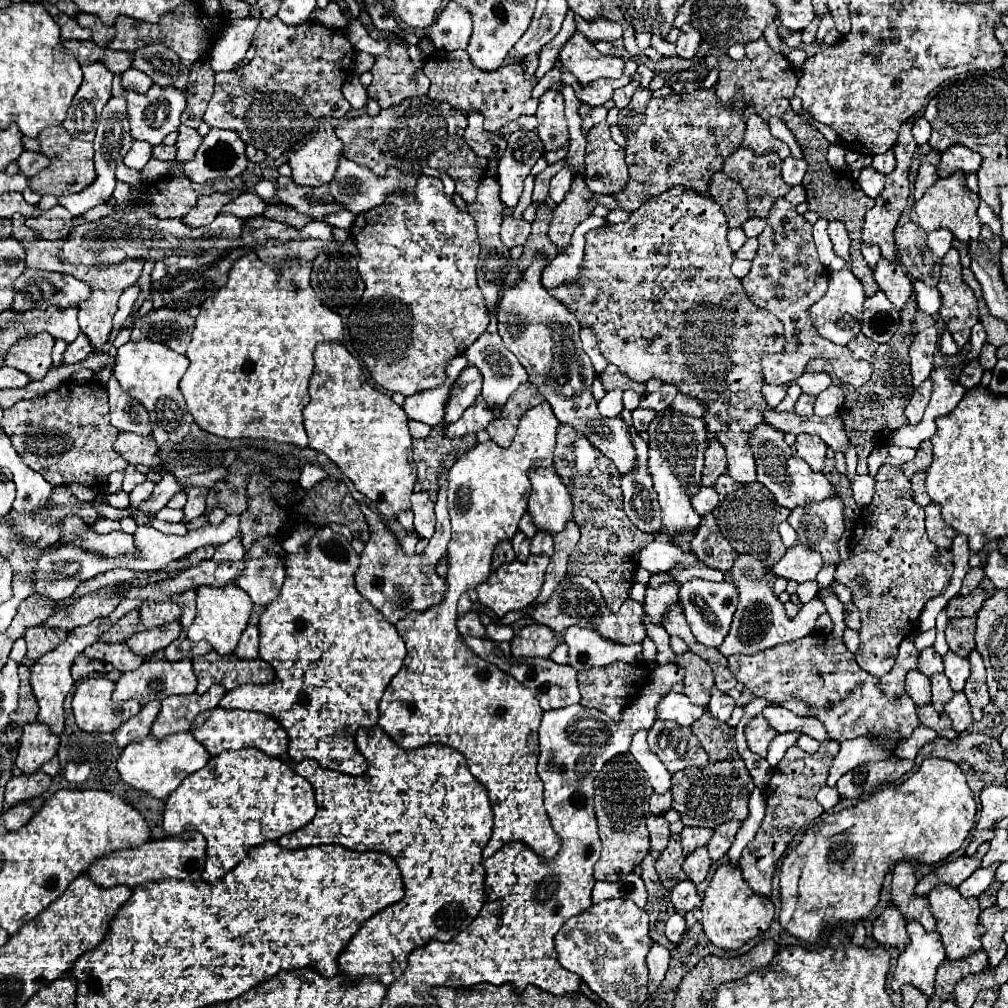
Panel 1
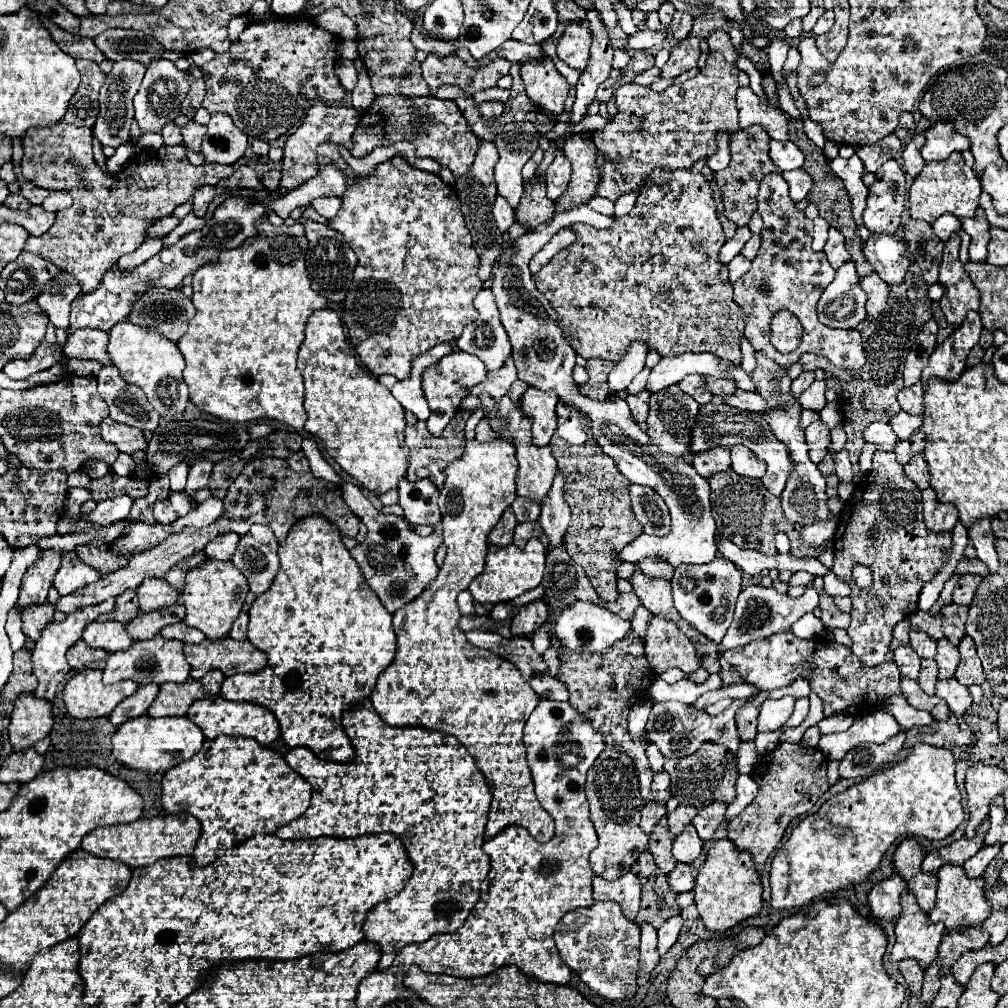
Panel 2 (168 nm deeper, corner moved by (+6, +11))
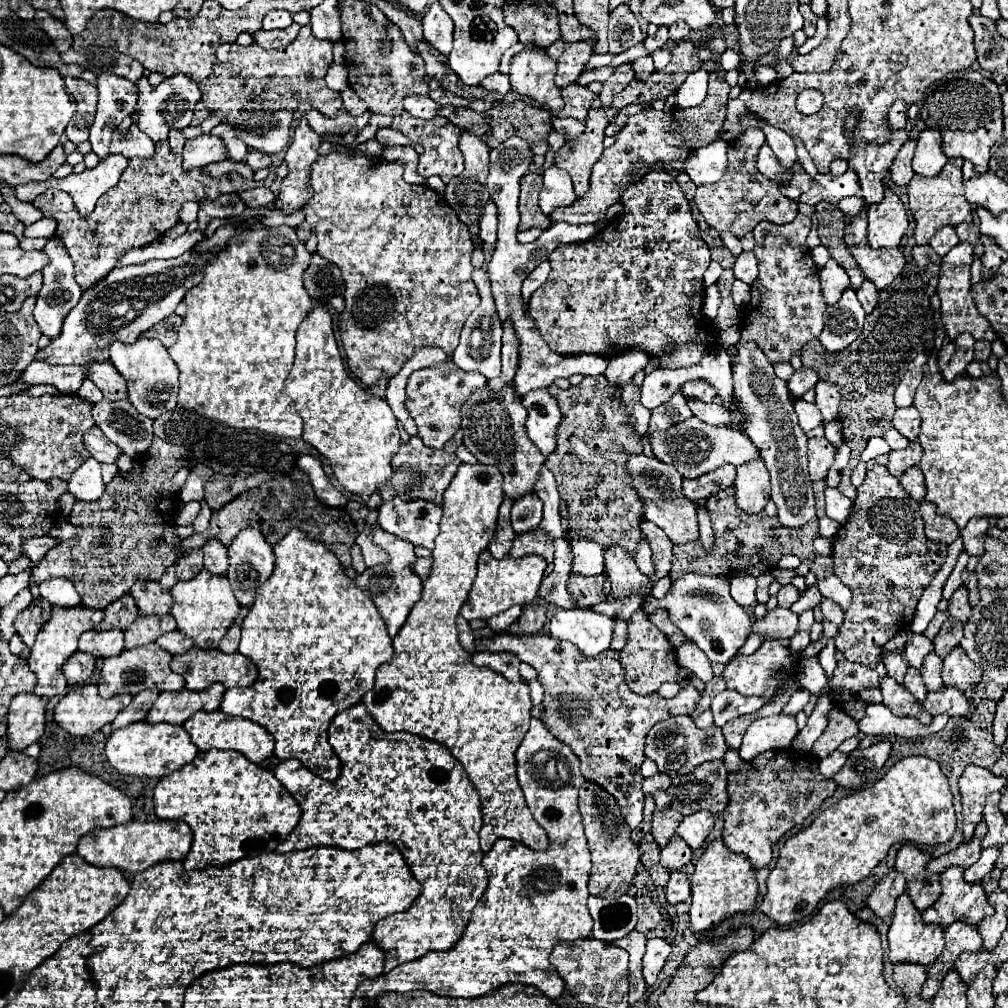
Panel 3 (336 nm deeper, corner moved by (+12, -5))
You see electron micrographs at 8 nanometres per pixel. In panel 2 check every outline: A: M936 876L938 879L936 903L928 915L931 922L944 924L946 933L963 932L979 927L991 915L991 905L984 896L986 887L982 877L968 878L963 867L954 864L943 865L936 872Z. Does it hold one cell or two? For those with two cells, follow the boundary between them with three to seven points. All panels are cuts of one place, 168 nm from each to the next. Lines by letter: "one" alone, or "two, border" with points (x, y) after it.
A: one

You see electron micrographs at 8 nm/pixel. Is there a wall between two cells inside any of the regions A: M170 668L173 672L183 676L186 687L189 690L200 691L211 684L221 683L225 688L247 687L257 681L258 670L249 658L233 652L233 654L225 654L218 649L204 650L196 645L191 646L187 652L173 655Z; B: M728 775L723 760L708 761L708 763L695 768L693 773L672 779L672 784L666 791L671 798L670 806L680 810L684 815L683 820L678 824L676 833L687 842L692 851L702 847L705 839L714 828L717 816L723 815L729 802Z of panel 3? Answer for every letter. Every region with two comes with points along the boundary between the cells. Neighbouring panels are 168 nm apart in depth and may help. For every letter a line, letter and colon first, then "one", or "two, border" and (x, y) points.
A: one
B: two, border (684, 816), (698, 809), (706, 809), (716, 816)

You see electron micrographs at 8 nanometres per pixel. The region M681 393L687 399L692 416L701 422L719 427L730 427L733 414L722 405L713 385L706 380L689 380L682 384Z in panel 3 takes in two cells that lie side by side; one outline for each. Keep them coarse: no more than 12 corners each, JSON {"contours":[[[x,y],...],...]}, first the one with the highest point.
{"contours":[[[689,380],[680,391],[685,399],[711,403],[718,398],[706,380]],[[687,399],[692,416],[730,427],[733,414],[719,400]]]}

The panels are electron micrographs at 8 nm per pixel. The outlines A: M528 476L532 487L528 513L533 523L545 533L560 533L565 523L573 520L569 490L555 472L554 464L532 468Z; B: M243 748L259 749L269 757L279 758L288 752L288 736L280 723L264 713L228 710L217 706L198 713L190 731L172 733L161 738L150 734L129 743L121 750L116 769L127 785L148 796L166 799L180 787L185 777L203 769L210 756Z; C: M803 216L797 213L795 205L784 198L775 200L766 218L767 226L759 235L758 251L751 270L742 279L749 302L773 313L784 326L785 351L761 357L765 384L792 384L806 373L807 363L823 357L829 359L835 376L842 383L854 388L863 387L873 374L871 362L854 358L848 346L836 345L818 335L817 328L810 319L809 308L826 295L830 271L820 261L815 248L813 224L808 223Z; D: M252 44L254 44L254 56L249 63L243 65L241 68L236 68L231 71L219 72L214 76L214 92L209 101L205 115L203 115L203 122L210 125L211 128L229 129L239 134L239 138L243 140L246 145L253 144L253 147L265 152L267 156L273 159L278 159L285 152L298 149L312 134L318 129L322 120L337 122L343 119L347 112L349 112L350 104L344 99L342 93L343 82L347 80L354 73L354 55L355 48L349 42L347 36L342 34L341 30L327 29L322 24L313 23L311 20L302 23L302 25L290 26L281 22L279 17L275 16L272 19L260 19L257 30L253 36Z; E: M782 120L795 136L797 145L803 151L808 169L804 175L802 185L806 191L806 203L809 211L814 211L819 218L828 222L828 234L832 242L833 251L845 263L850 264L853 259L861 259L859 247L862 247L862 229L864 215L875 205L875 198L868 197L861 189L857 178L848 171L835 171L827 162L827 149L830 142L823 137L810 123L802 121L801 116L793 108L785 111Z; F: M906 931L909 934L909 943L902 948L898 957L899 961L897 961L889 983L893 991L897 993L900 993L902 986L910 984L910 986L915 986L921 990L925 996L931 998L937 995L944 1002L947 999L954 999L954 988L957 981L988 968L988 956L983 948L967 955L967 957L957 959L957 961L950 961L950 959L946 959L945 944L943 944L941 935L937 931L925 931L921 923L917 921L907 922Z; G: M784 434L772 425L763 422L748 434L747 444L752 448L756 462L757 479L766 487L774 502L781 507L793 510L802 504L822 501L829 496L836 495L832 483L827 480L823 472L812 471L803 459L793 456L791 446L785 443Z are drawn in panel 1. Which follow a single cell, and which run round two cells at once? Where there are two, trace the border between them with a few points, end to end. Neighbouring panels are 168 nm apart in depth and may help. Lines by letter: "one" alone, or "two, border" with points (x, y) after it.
A: one
B: two, border (190, 730), (194, 738), (210, 755)
C: one
D: one
E: two, border (828, 222), (831, 220), (840, 220), (842, 222), (849, 237), (850, 255)
F: two, border (946, 959), (935, 971), (934, 994)
G: one

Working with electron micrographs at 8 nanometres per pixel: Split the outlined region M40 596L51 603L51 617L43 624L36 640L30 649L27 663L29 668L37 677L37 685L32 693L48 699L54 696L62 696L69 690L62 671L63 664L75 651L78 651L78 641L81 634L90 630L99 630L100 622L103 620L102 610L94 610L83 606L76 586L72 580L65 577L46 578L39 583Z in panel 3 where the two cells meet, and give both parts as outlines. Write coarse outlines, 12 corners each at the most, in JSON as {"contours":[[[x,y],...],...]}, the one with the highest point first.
{"contours":[[[46,578],[40,596],[52,606],[82,605],[72,580]],[[52,606],[30,649],[32,693],[69,690],[63,664],[81,634],[99,630],[102,610]]]}

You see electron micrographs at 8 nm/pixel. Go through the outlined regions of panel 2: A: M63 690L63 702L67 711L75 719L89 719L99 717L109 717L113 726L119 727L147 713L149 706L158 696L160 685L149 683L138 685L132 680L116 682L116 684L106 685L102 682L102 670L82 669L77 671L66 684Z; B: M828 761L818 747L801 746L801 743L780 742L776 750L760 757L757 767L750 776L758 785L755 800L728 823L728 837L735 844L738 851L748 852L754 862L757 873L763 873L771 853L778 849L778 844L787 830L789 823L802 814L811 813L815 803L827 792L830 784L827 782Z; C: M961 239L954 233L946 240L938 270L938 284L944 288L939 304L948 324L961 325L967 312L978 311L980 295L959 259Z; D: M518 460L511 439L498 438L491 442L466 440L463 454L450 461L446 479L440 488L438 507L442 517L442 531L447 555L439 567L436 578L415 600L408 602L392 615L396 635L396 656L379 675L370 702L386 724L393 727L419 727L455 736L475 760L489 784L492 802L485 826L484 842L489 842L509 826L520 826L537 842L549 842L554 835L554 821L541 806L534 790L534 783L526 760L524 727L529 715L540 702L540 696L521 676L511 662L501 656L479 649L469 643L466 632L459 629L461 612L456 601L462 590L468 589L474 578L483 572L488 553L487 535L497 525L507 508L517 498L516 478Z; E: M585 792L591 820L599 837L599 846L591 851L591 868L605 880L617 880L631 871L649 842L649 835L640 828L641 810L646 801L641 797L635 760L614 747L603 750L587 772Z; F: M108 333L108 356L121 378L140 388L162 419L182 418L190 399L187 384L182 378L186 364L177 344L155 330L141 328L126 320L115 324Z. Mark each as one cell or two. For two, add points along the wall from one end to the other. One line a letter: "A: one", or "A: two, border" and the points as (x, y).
A: two, border (138, 685), (137, 689), (123, 699), (110, 712), (109, 716)
B: one
C: one
D: one
E: one
F: one

